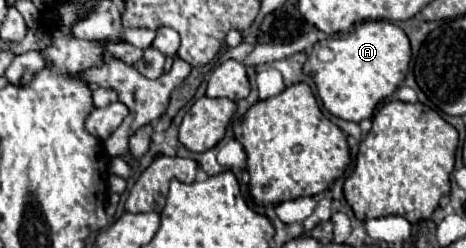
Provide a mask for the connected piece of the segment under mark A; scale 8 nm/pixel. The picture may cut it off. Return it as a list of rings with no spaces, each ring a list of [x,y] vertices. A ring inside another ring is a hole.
[[[365,21],[349,35],[317,43],[311,51],[307,51],[307,55],[305,73],[315,79],[323,107],[335,117],[359,123],[363,119],[371,119],[377,103],[387,99],[405,79],[411,63],[411,45],[399,25],[391,21]],[[319,47],[329,47],[333,51],[333,61],[323,63],[317,57]]]

